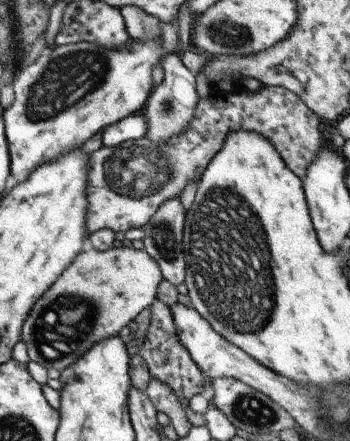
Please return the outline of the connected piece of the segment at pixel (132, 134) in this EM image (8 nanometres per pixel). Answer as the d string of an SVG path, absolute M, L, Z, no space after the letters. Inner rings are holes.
M141 112L124 117L101 130L101 145L105 147L117 146L130 139L144 138L147 132L147 120Z

